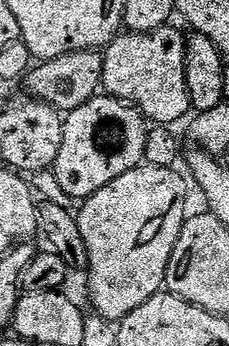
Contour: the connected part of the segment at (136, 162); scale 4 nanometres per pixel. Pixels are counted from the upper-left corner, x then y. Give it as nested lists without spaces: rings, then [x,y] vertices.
[[[98,94],[90,102],[67,113],[64,116],[62,150],[58,150],[58,162],[54,169],[62,190],[66,190],[66,194],[70,194],[73,201],[83,202],[98,190],[102,190],[102,186],[114,182],[114,178],[141,167],[149,127],[149,121],[131,104],[107,94]]]

